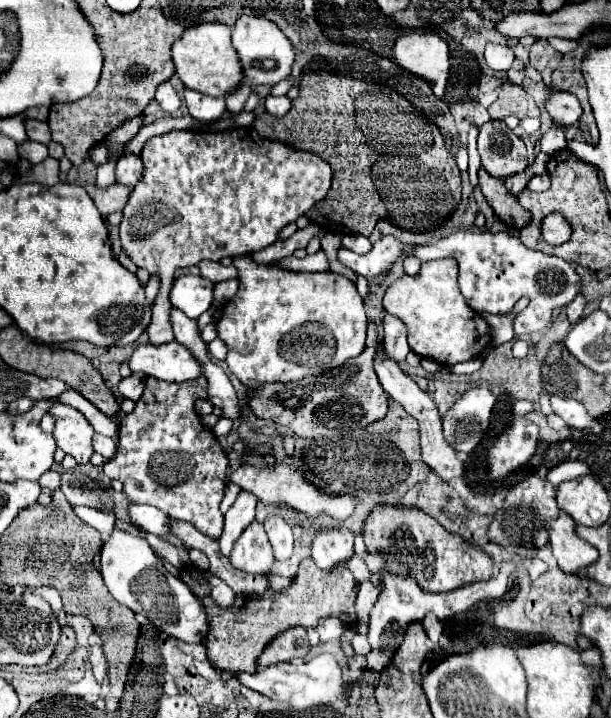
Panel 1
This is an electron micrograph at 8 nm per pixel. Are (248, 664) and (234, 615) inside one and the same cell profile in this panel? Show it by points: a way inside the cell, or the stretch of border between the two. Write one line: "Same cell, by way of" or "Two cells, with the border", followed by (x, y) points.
Same cell, by way of (256, 622)

